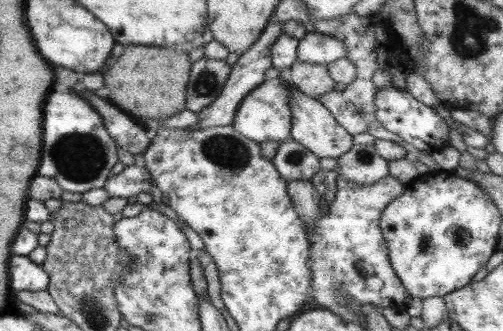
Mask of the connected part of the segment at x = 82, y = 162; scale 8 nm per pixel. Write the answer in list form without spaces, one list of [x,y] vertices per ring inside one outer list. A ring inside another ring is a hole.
[[[71,90],[51,92],[47,96],[43,106],[43,146],[41,146],[41,160],[39,160],[37,175],[52,178],[61,190],[67,192],[81,193],[92,188],[101,188],[111,174],[111,167],[118,161],[116,152],[117,146],[103,126],[101,117],[85,99],[81,99]]]

